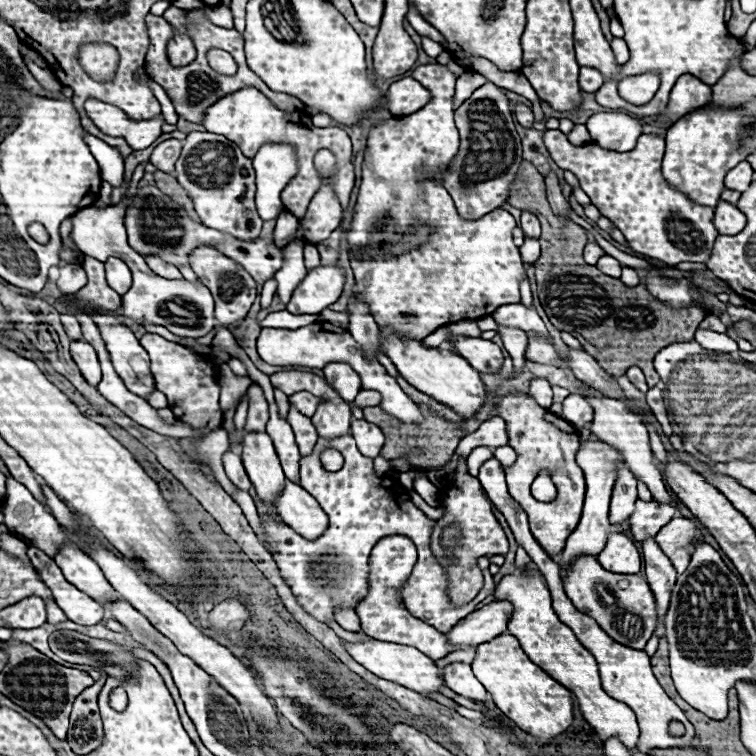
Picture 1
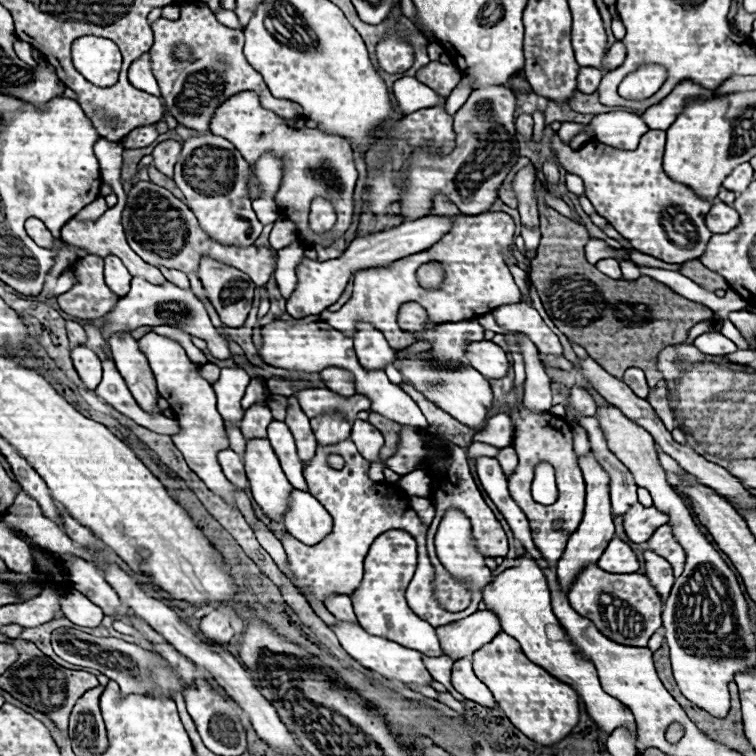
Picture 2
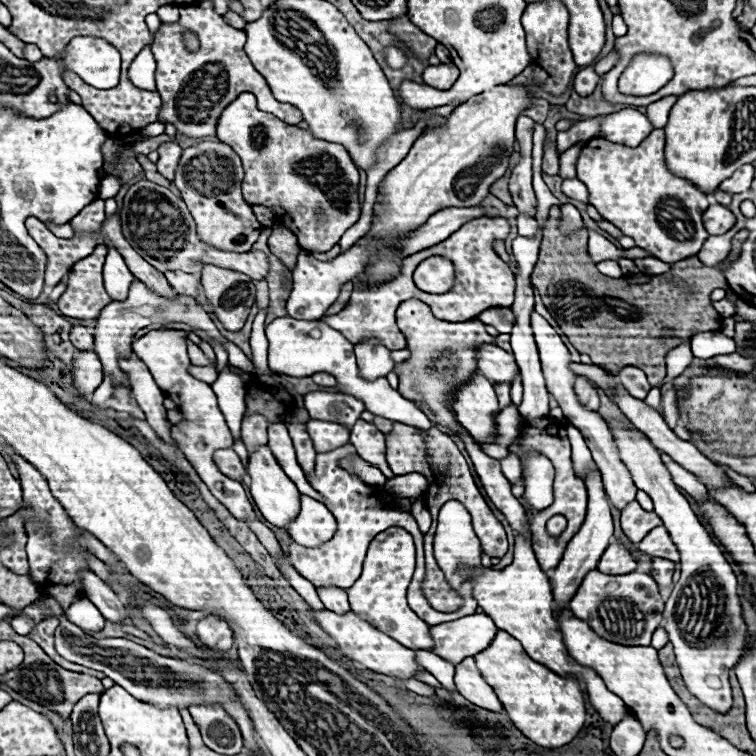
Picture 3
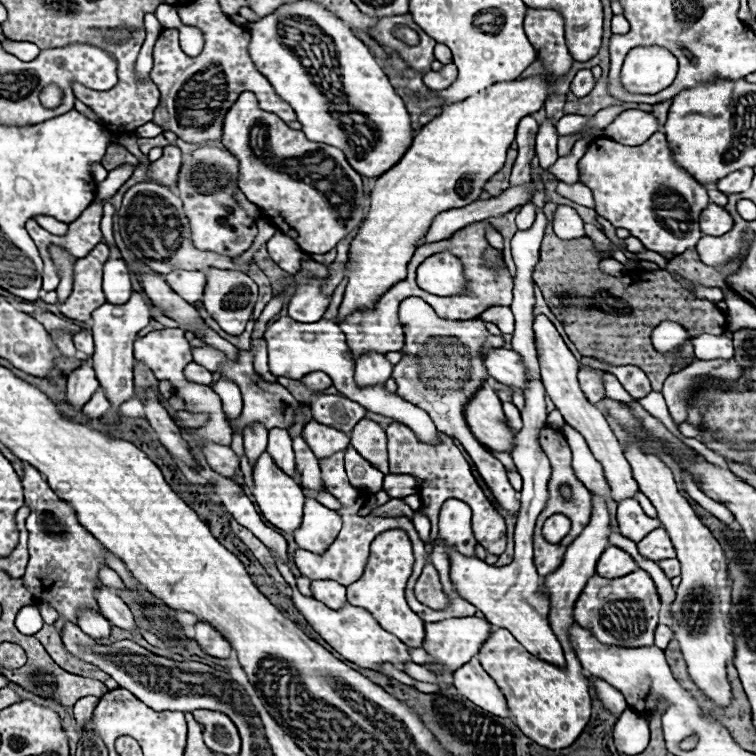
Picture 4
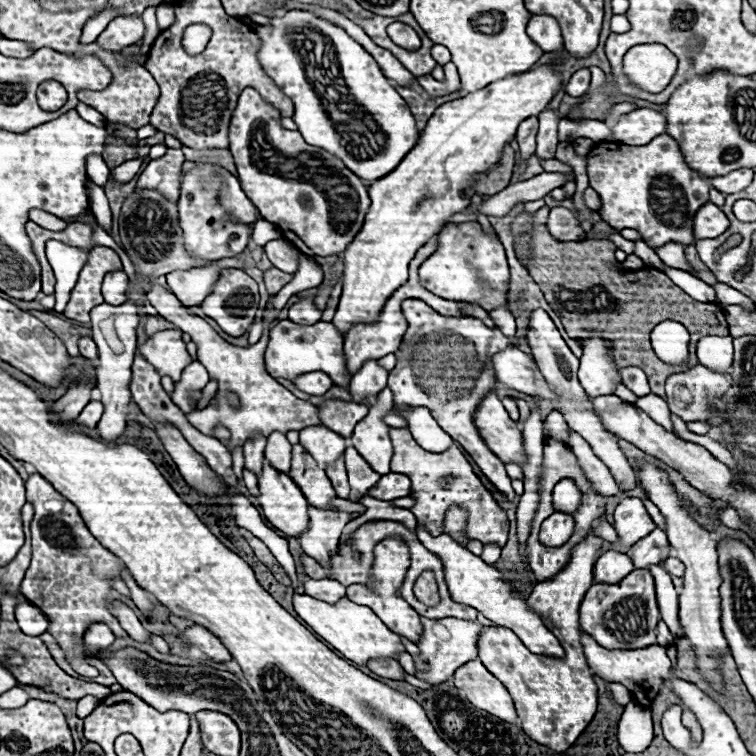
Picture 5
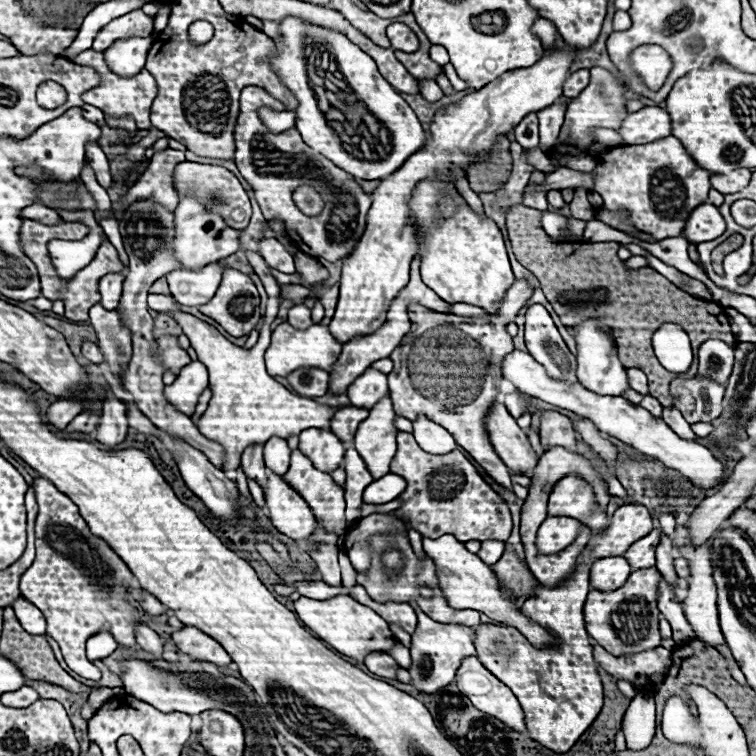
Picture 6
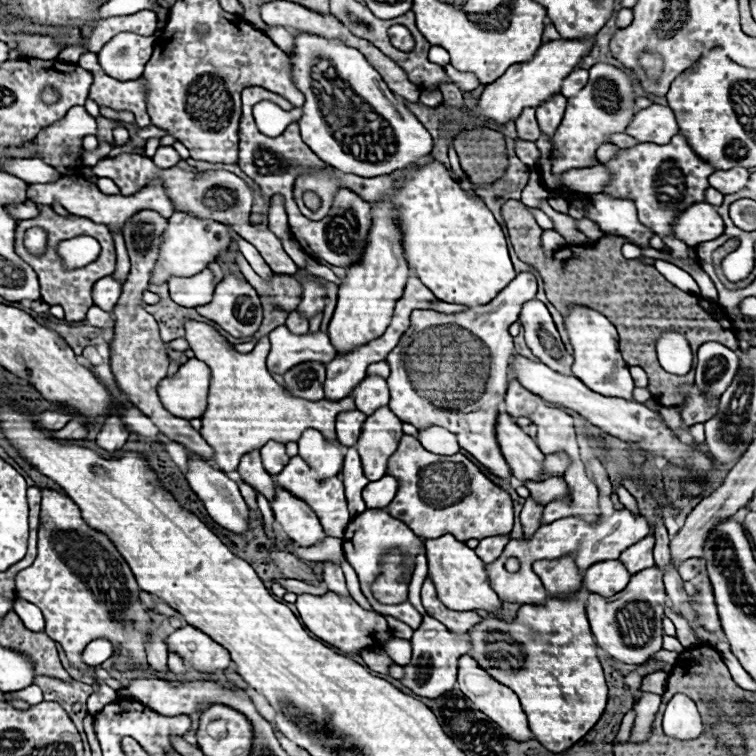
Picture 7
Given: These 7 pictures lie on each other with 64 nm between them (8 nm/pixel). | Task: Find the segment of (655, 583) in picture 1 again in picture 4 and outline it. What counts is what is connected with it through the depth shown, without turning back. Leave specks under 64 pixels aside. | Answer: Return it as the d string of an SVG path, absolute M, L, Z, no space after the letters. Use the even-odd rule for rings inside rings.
M668 558L668 560L660 560L658 566L664 570L664 574L668 578L674 578L674 576L680 576L680 562L676 558Z

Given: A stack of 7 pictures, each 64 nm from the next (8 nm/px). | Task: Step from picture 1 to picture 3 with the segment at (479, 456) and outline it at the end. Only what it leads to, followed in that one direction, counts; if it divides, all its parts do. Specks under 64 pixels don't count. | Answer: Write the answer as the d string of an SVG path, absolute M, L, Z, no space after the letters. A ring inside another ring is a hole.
M480 444L480 448L488 454L488 456L492 456L492 458L496 458L496 460L502 460L502 458L506 458L508 456L508 448L504 448L504 446L494 446L494 444Z

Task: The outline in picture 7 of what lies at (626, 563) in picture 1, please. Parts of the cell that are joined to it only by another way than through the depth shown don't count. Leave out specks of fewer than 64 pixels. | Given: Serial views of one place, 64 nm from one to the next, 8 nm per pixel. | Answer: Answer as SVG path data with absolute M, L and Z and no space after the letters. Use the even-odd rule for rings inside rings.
M620 560L596 562L584 572L586 590L592 594L600 594L604 598L610 598L612 594L624 590L628 580L630 580L630 574Z

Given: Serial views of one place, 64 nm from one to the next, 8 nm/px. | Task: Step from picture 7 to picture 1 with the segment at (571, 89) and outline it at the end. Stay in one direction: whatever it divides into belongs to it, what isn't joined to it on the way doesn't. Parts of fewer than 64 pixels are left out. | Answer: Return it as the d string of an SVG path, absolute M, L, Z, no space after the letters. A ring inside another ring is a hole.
M582 66L582 68L580 68L580 78L578 78L578 82L580 82L580 88L582 88L584 92L596 92L596 90L602 86L604 76L602 76L596 68Z

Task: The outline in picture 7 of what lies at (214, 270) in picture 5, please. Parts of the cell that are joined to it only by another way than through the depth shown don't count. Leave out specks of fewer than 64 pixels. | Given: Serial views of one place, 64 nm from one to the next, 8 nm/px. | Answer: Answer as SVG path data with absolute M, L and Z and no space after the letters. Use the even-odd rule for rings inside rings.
M206 268L200 274L188 276L188 278L172 278L168 282L170 286L170 298L178 306L186 308L196 308L204 306L212 300L214 294L214 284L212 284L212 272Z

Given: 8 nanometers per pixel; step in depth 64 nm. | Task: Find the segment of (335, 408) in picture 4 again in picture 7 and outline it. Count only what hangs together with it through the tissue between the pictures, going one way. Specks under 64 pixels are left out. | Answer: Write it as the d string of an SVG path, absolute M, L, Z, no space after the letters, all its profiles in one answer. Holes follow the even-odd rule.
M358 410L352 412L342 412L336 418L336 434L338 434L338 442L342 446L356 446L356 438L360 436L360 426L364 424L364 414Z

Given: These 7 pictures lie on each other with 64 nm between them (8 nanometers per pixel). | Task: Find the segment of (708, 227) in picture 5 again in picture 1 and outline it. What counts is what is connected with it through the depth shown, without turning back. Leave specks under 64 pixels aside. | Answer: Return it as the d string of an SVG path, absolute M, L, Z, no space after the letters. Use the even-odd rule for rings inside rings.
M720 200L716 204L712 224L718 234L738 234L746 226L746 216L734 204Z

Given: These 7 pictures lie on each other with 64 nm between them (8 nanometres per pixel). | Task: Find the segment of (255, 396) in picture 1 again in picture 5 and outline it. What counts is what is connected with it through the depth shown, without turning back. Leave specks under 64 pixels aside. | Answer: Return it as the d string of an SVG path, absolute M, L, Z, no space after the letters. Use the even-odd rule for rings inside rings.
M262 436L250 438L250 440L244 444L244 468L250 470L250 472L256 474L256 476L260 476L260 472L262 472L264 446L266 446L266 438L262 438Z

